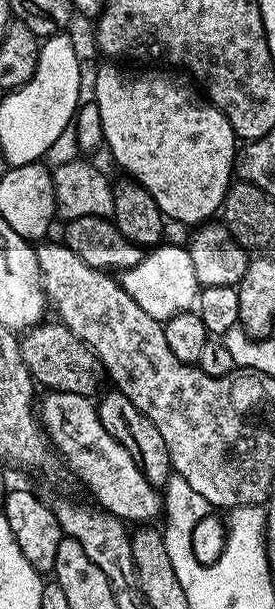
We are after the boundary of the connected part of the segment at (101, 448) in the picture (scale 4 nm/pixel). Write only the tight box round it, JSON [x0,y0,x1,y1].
[37,392,160,523]

